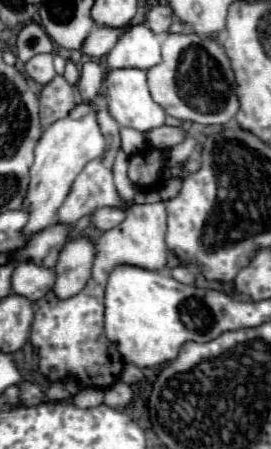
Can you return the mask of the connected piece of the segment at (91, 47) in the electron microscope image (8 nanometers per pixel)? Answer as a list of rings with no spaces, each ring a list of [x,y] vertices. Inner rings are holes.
[[[94,27],[92,33],[86,37],[86,43],[82,43],[82,53],[88,57],[102,57],[106,55],[114,43],[118,41],[118,37],[126,31],[124,29],[110,29],[110,27]]]

